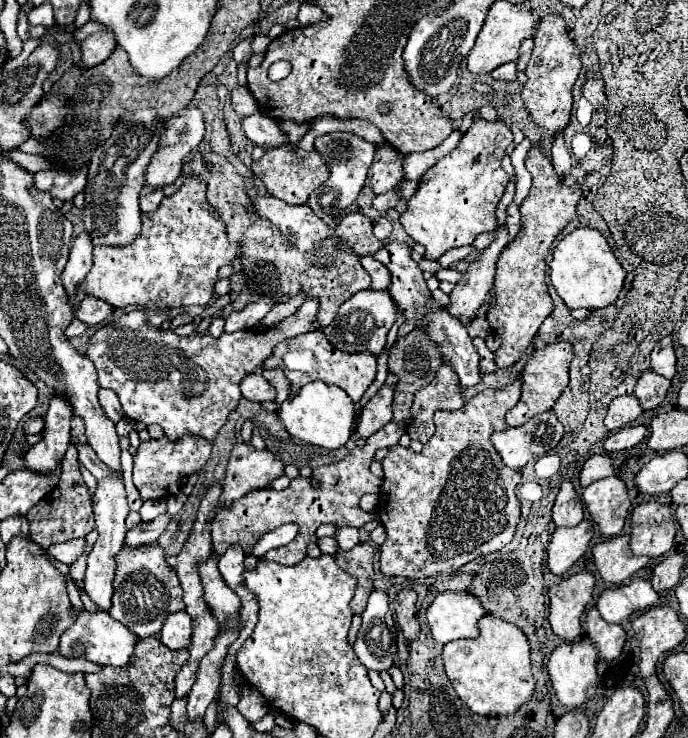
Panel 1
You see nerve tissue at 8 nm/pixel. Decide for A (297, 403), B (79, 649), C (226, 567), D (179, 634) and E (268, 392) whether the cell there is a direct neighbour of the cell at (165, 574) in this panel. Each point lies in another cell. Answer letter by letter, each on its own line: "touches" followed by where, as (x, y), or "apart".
A: apart
B: touches (123, 625)
C: apart
D: touches (167, 618)
E: apart

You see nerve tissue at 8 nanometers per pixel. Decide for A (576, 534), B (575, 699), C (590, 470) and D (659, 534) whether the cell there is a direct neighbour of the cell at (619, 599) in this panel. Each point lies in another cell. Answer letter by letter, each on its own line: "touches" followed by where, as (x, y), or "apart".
A: apart
B: apart
C: apart
D: apart

